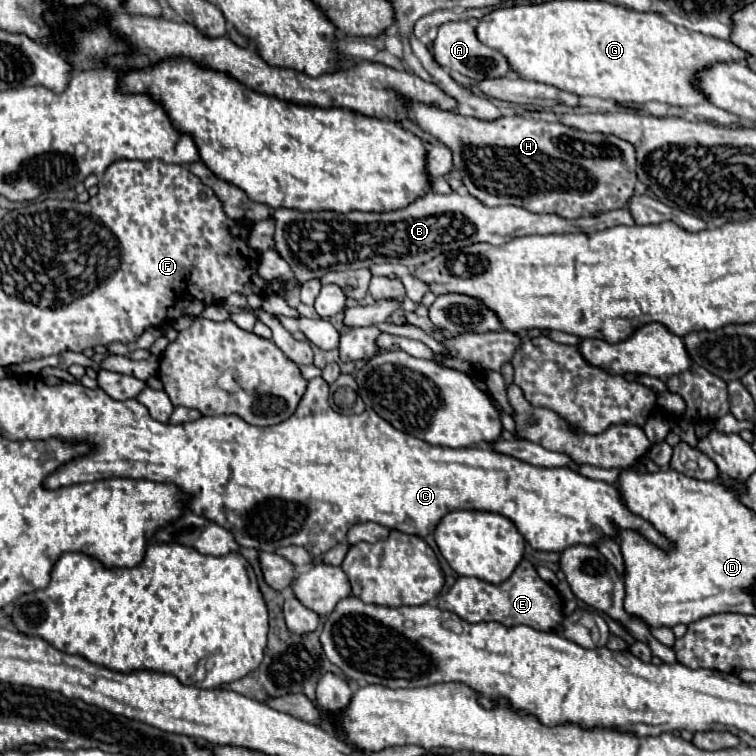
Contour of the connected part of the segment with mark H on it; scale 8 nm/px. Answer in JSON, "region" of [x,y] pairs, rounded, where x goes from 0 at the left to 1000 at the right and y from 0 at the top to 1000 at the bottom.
{"region":[[[542,136],[540,152],[550,163],[593,192],[601,202],[601,224],[614,226],[614,245],[640,271],[683,271],[714,284],[738,284],[743,290],[765,290],[778,284],[794,284],[802,279],[823,276],[831,271],[841,245],[841,205],[839,194],[812,179],[772,176],[749,168],[738,160],[664,155],[659,160],[635,160],[627,155],[611,155],[608,149],[585,147],[574,139]]]}

